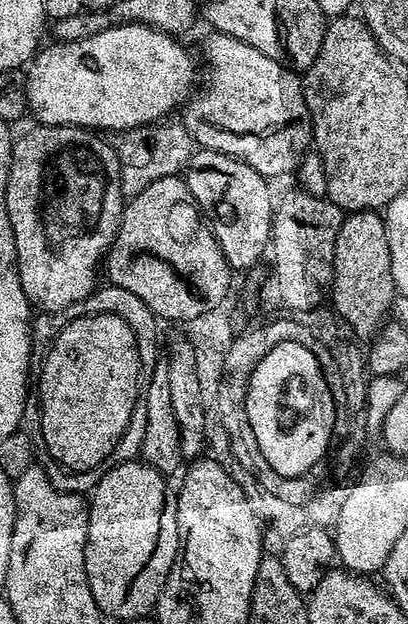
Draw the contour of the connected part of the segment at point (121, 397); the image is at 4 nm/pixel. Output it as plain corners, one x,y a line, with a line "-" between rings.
86,315
80,319
74,319
69,325
65,325
65,329
61,329
61,333
56,339
51,340
46,348
47,356
43,359
43,368
39,371
39,392
37,398
39,401
39,424
43,430
42,446
47,446
47,451
60,463
63,467
68,467
71,471
87,471
90,467
95,467
98,463
106,464
111,454
115,451
115,446
123,439
123,434
127,431
127,426
131,423
131,418
136,418
137,408
141,403
141,383
139,387
139,375
141,376
141,368
139,365
139,350
137,349
137,341
133,329
129,329
129,325
125,325
125,321
121,321
121,317
116,315

